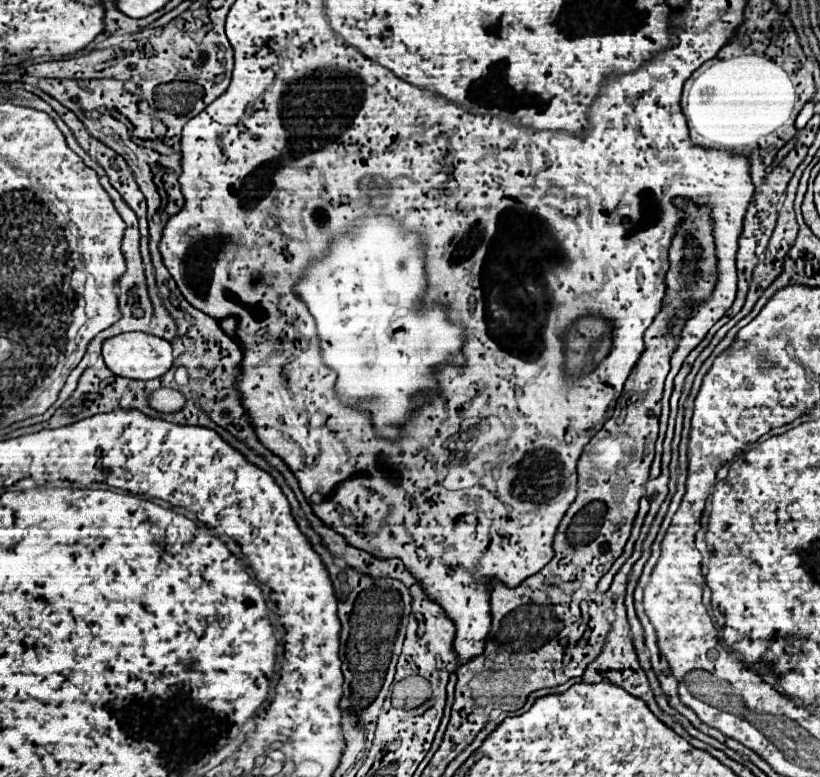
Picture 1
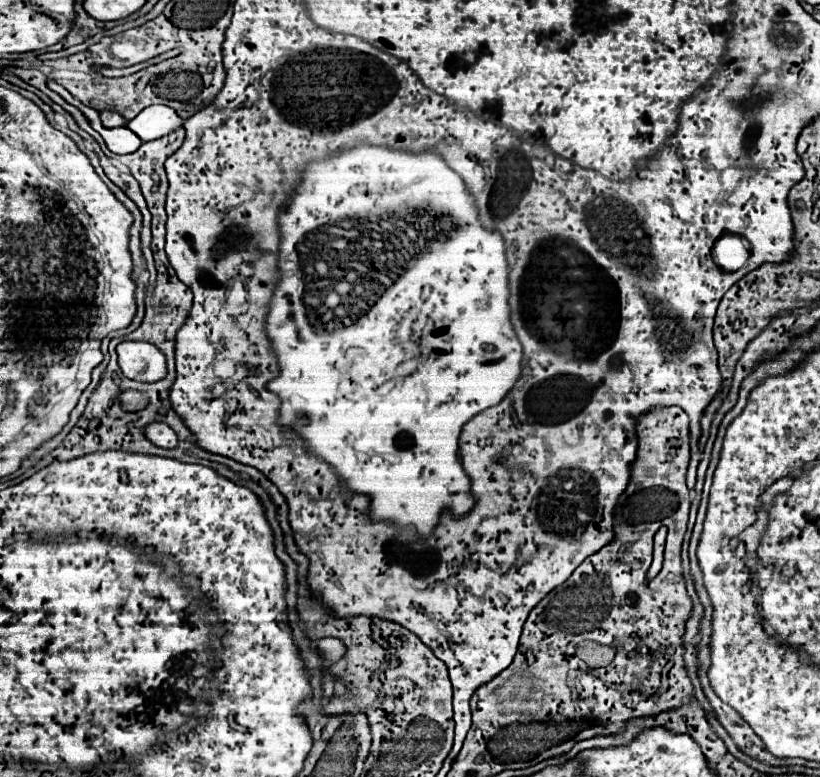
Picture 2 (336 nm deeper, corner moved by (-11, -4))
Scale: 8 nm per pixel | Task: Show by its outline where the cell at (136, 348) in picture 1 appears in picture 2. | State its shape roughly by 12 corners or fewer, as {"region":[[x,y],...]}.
{"region":[[145,341],[117,345],[125,377],[155,383],[165,355]]}

